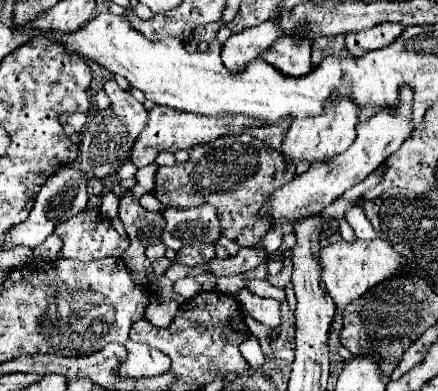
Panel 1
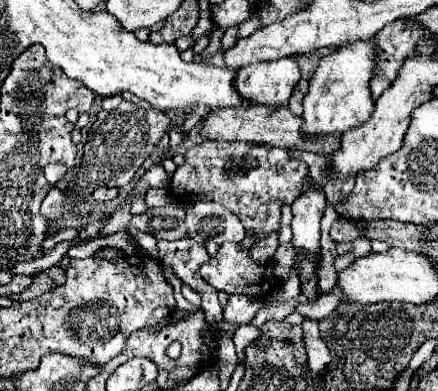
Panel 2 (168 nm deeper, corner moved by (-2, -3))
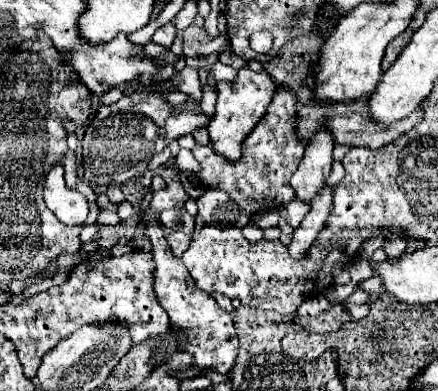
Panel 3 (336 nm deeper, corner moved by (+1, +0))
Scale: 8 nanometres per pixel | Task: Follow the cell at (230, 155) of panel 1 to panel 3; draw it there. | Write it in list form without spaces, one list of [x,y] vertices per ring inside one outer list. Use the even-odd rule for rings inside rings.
[[[277,88],[277,94],[267,108],[269,112],[245,138],[245,144],[241,144],[241,152],[243,152],[241,160],[233,164],[229,164],[227,160],[223,160],[223,156],[217,156],[213,152],[213,142],[195,144],[193,156],[201,164],[201,170],[195,174],[197,182],[207,190],[227,192],[247,216],[255,216],[267,210],[279,210],[285,204],[289,204],[295,198],[289,180],[293,172],[297,172],[297,164],[305,154],[305,144],[301,144],[295,134],[295,124],[293,124],[297,116],[295,104],[297,100],[289,90]]]

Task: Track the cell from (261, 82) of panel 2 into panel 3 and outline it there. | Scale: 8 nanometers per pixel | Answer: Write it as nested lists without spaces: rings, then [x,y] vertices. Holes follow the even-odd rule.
[[[249,66],[241,68],[237,78],[233,82],[219,82],[217,84],[217,106],[215,106],[215,116],[209,122],[207,130],[211,140],[215,142],[215,152],[225,156],[227,160],[239,160],[241,158],[241,142],[243,138],[255,128],[255,124],[265,116],[269,102],[273,100],[277,90],[277,84],[273,84],[273,78],[269,72],[261,70],[255,72]]]

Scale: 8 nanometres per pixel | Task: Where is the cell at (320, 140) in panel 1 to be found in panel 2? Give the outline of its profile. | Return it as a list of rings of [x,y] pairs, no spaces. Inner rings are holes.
[[[372,39],[366,41],[354,41],[354,43],[344,43],[340,45],[334,53],[326,55],[320,59],[318,69],[310,77],[310,89],[308,95],[304,97],[304,133],[308,137],[316,137],[322,133],[344,133],[350,127],[358,127],[368,119],[368,115],[374,111],[374,99],[370,91],[370,79],[376,69],[376,45]]]

